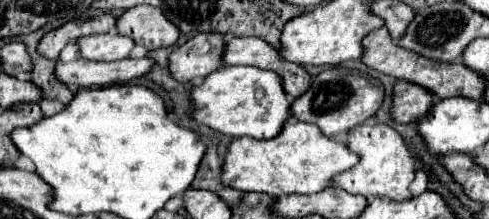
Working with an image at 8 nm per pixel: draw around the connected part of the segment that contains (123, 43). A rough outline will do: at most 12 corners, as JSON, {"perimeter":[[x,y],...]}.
{"perimeter":[[109,31],[75,41],[83,59],[119,61],[133,41]]}

